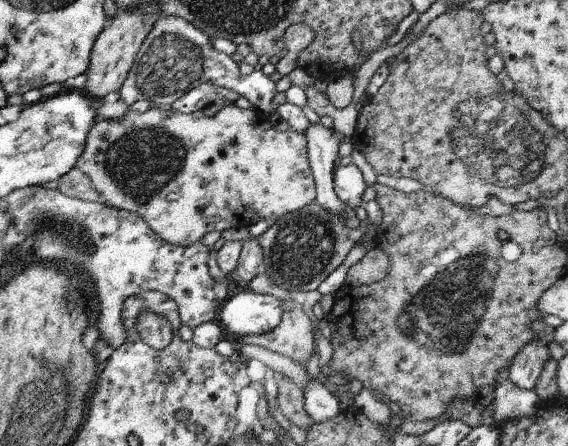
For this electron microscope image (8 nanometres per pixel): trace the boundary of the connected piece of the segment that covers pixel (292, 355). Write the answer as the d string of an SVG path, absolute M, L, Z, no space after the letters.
M261 272L258 273L258 276L256 276L252 282L249 282L249 285L253 293L273 295L280 298L282 304L284 304L284 314L282 314L282 322L280 322L276 328L273 328L272 332L266 332L266 334L261 335L247 335L245 340L248 341L248 344L258 344L258 346L264 346L264 348L268 348L268 350L289 357L290 360L294 360L306 368L306 363L308 363L311 355L316 354L316 345L312 332L314 322L306 316L304 310L302 310L302 304L292 298L291 292L280 288L280 286L276 286L266 274L262 274Z

